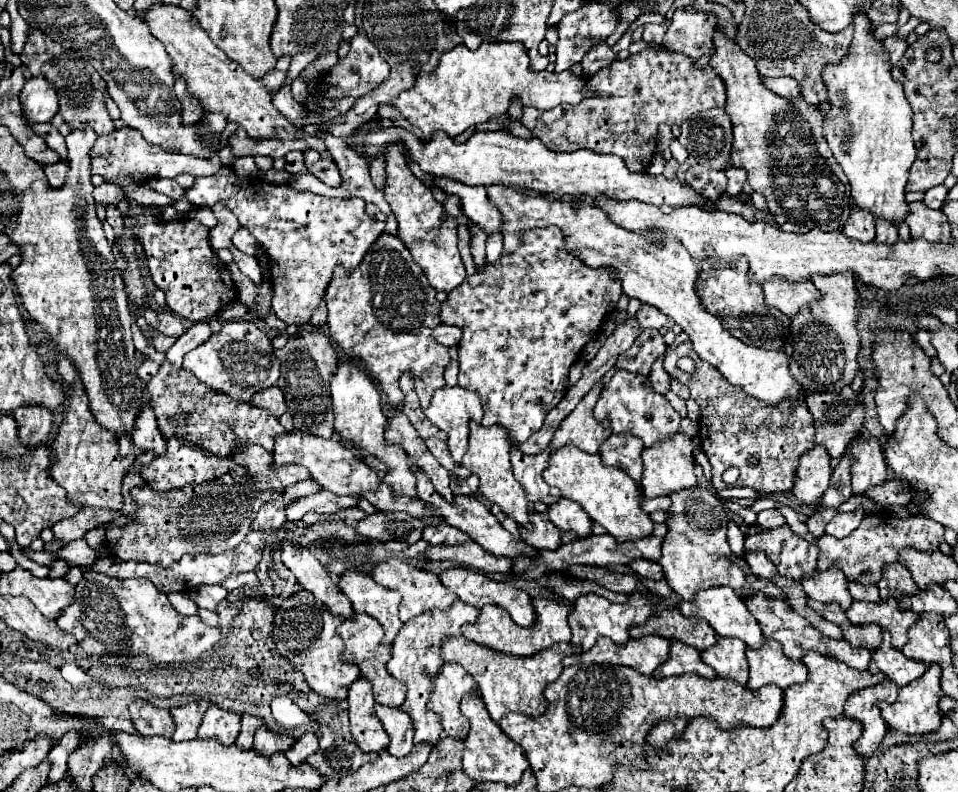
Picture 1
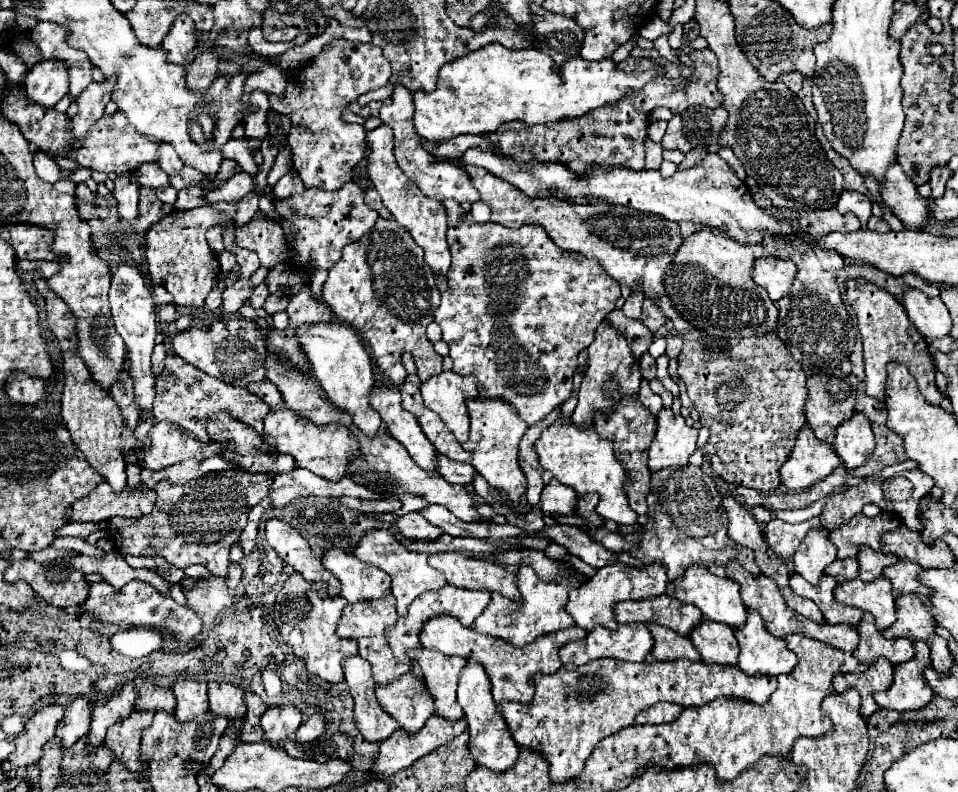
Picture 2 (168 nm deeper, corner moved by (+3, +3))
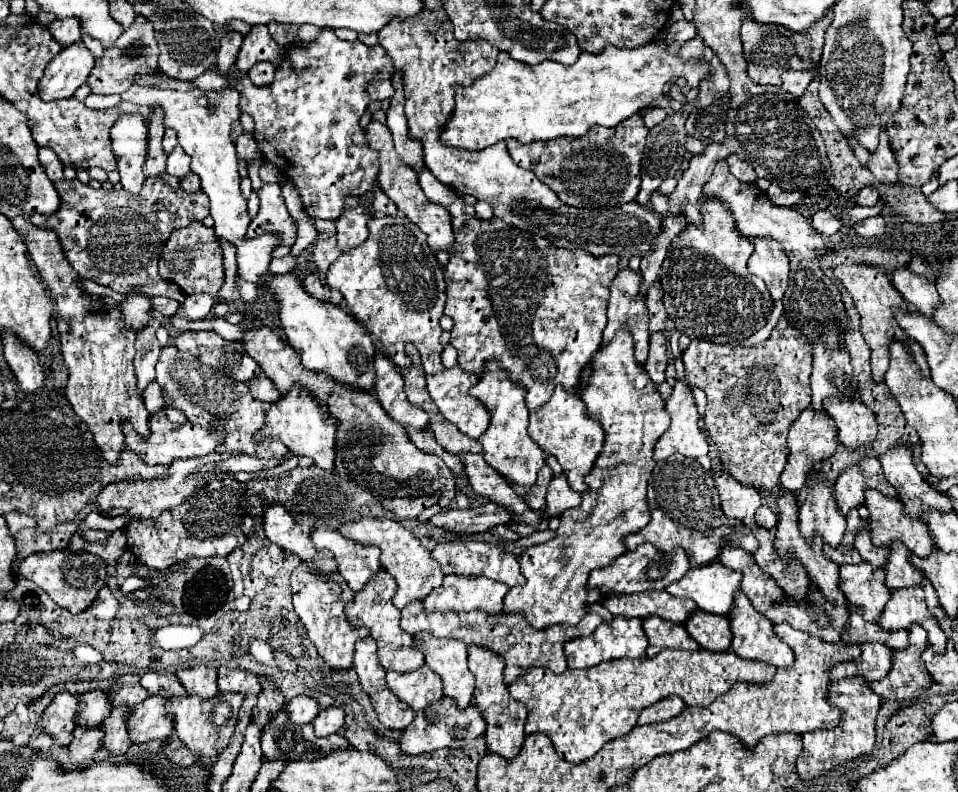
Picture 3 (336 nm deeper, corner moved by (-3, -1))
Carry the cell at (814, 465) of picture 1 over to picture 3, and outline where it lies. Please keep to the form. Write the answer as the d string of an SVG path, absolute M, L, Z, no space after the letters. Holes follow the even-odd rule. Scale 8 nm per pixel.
M808 406L790 426L790 432L788 432L790 454L788 454L786 468L780 476L780 484L790 492L800 490L806 484L806 474L812 468L812 464L818 464L824 458L830 458L836 452L836 446L838 446L838 434L834 430L834 420L830 418L830 414L826 412L818 414L812 406Z

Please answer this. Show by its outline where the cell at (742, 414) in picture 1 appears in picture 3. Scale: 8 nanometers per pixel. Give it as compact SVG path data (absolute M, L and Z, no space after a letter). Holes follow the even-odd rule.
M780 318L774 326L770 338L756 346L736 346L736 344L714 344L706 340L692 340L682 354L684 360L684 380L706 392L706 416L704 428L710 440L716 444L724 468L742 484L754 486L776 494L780 484L780 474L786 466L788 446L786 434L790 422L798 418L802 410L810 406L810 372L812 372L812 346L796 330L788 318Z

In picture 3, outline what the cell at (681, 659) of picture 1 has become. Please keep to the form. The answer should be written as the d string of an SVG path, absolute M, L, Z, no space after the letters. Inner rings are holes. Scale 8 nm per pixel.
M648 616L642 620L648 648L646 656L656 656L664 648L684 648L684 650L698 650L700 646L694 642L694 638L686 632L682 624L662 620L660 616Z

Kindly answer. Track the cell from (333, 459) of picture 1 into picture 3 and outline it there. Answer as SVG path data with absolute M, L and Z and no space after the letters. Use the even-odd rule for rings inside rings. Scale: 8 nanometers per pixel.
M292 386L286 394L280 396L278 402L268 406L266 422L258 432L258 438L264 440L280 440L288 450L296 456L310 456L314 464L324 470L334 470L334 438L336 426L330 422L330 414L326 414L324 402L318 402L314 394L302 386Z

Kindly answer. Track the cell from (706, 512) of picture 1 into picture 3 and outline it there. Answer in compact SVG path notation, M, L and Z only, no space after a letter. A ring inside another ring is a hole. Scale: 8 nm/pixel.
M674 454L672 458L656 464L648 480L648 506L652 518L640 532L626 536L624 544L628 550L634 550L644 542L654 544L664 552L682 546L688 550L692 564L704 566L716 562L722 546L726 544L744 548L748 552L756 552L758 548L758 540L754 538L750 528L742 526L742 522L734 518L724 516L710 470L704 470L694 458Z

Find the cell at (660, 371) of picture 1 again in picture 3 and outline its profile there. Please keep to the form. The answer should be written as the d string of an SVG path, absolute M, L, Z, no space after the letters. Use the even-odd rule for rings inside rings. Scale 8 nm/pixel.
M656 332L650 336L650 352L648 352L648 360L644 364L648 376L656 382L662 384L666 382L664 370L668 366L668 348L666 348L666 336L664 332Z

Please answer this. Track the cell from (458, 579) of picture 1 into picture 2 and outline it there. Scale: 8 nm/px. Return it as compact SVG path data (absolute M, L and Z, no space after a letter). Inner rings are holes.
M458 552L438 554L428 558L434 570L440 570L450 586L466 590L486 590L500 592L512 602L520 602L520 590L516 586L516 576L506 572L502 566L492 564L490 560L470 558Z

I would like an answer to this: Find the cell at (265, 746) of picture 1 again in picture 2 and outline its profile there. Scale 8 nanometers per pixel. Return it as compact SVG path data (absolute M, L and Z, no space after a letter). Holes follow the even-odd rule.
M294 706L268 708L260 720L260 726L264 730L264 740L268 742L280 742L284 738L294 738L300 724L302 724L302 716Z

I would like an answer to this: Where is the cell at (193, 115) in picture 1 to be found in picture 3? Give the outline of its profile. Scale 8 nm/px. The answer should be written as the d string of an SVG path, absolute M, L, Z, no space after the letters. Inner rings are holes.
M226 32L222 36L220 50L218 50L218 72L226 74L234 66L236 56L242 46L242 38L244 38L242 32Z

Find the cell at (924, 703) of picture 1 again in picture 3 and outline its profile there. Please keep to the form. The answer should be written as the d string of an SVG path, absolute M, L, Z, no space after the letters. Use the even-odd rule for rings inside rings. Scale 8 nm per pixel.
M918 624L908 630L910 646L906 650L892 652L892 670L886 678L872 682L872 690L884 700L900 700L900 698L916 698L924 690L930 688L932 678L926 674L926 666L922 666L922 650L928 646L926 630Z

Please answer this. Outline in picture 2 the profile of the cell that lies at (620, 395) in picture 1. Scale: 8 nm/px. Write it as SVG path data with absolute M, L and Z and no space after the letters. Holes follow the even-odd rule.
M642 378L640 390L638 390L638 402L640 402L652 416L656 416L656 414L662 410L662 398L650 390L646 378Z

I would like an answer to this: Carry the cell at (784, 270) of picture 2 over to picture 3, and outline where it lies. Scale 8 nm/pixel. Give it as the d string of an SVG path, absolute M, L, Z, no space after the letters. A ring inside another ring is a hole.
M754 238L754 254L748 262L750 274L762 278L772 300L780 300L788 286L788 256L778 242L770 238Z

